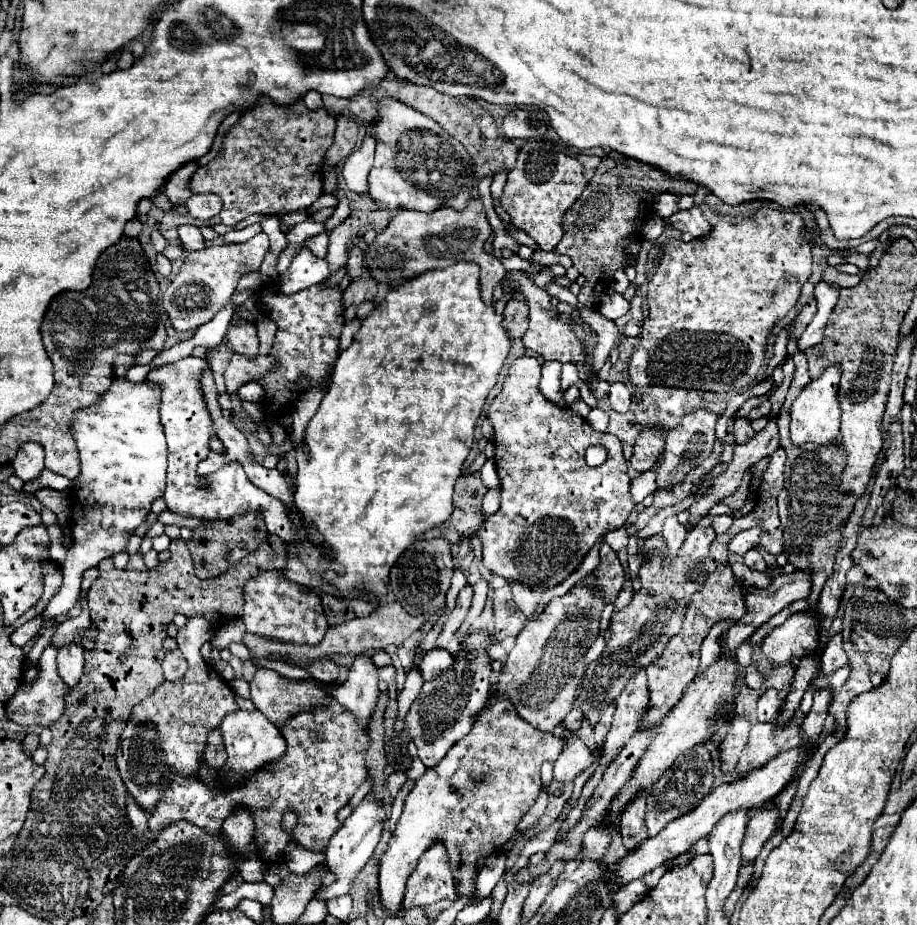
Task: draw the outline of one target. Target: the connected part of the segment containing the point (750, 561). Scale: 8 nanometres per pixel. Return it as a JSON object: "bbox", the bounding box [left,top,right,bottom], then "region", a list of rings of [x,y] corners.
{"bbox":[743,549,767,571],"region":[[[751,549],[751,551],[747,551],[743,557],[745,557],[745,565],[747,565],[749,569],[755,569],[755,571],[765,571],[765,569],[767,569],[765,559],[761,557],[759,551]]]}

